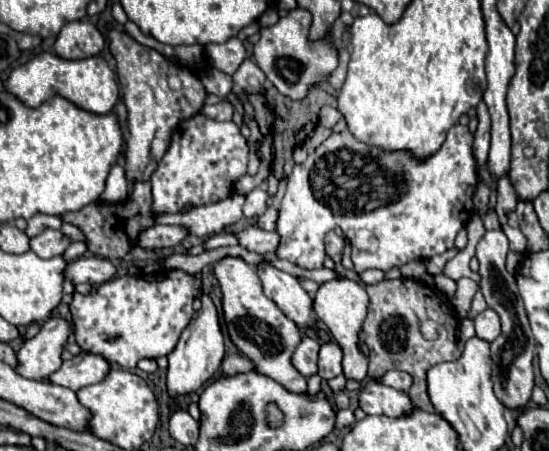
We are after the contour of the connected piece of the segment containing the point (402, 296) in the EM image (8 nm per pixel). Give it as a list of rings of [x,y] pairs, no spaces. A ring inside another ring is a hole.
[[[409,278],[383,280],[375,286],[367,286],[367,294],[369,308],[359,332],[359,340],[369,346],[369,378],[381,380],[389,370],[407,372],[413,376],[413,386],[409,388],[409,398],[413,404],[421,410],[433,410],[427,394],[427,370],[439,362],[453,362],[461,356],[461,350],[457,346],[459,320],[453,306],[437,288],[433,290],[431,286]],[[423,320],[435,320],[441,326],[435,340],[423,338],[419,330],[419,324]]]

